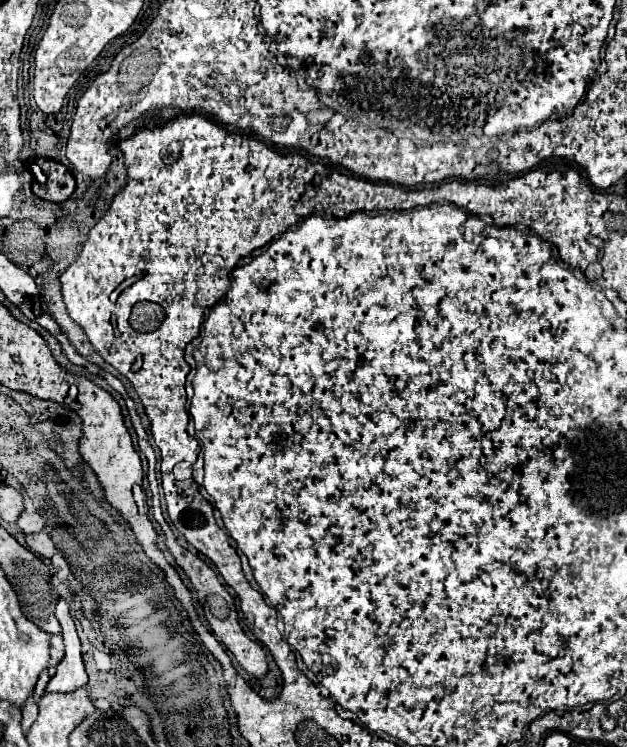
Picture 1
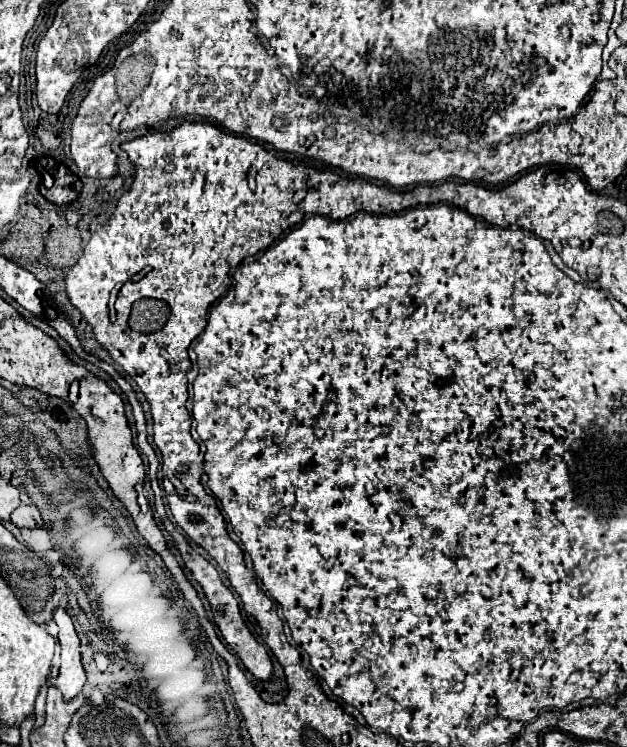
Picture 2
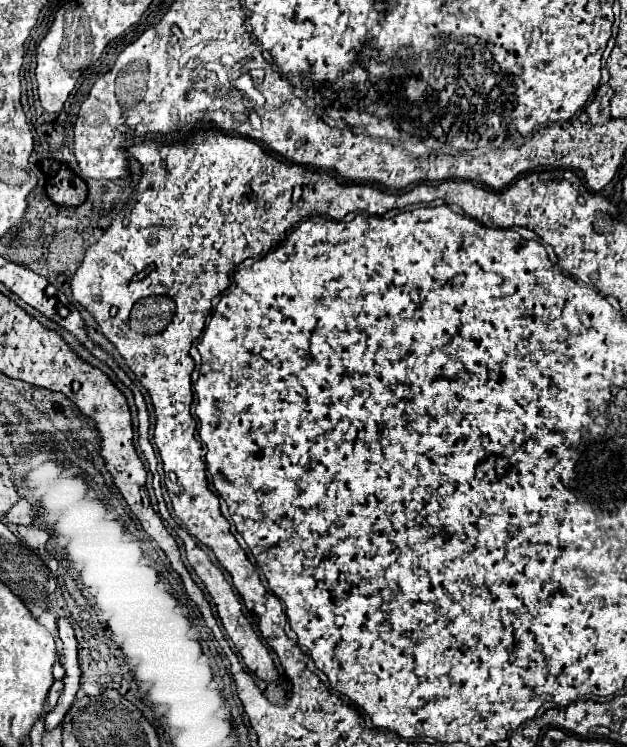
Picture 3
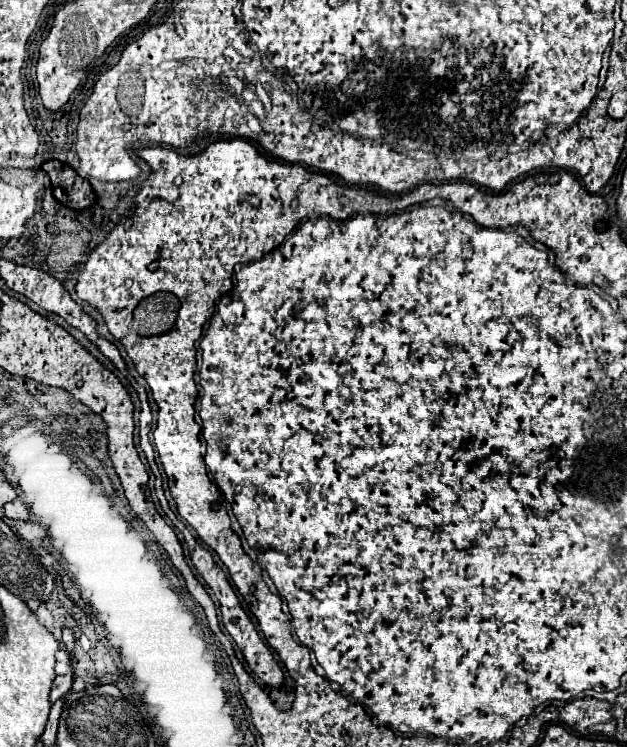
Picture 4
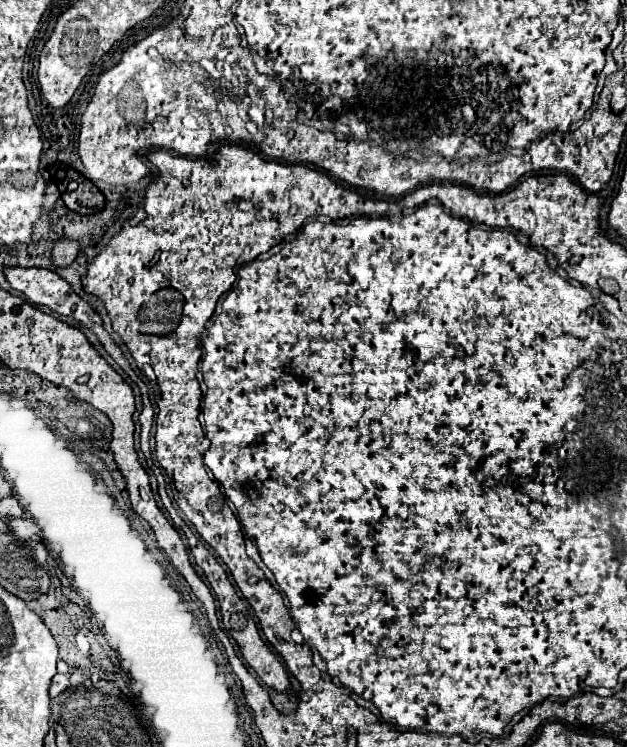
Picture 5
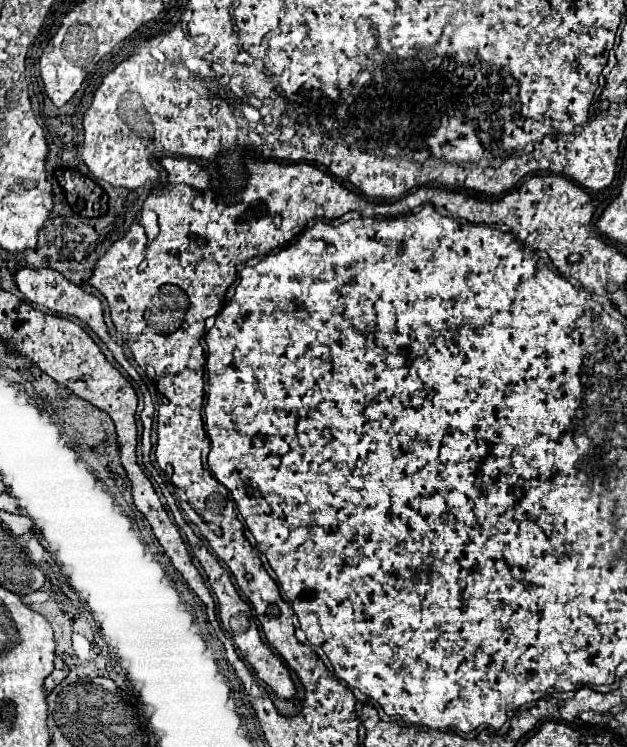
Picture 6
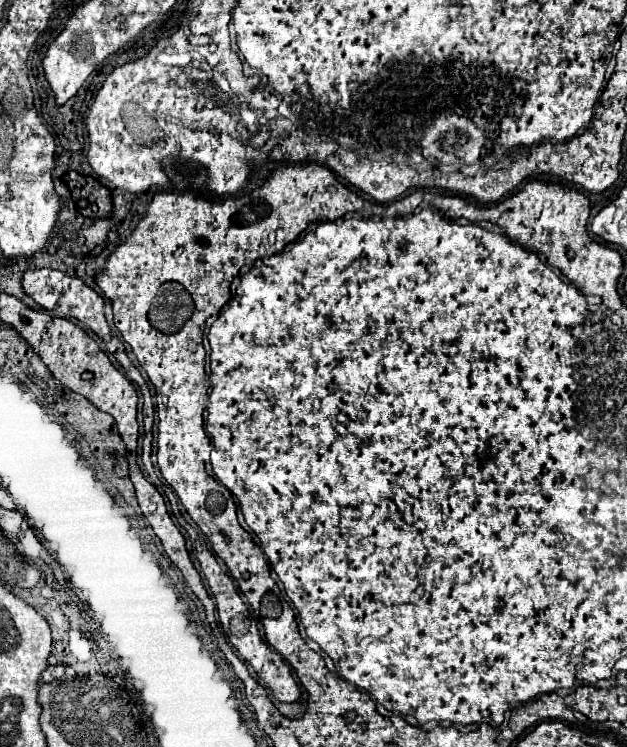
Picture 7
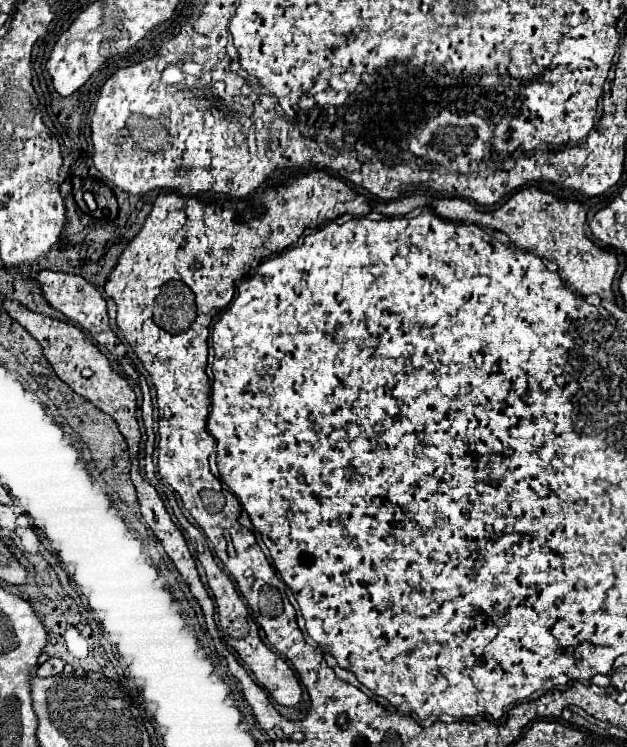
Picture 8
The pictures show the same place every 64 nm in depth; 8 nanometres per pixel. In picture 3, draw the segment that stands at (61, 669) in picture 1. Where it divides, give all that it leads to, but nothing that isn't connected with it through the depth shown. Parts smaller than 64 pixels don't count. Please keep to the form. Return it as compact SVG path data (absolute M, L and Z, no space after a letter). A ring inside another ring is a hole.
M58 618L58 630L62 640L62 668L64 668L64 690L60 694L58 706L54 712L48 712L46 716L46 728L52 730L60 724L64 714L70 710L72 702L76 700L76 692L80 688L80 664L78 664L78 642L74 636L74 628L68 622L68 618Z

